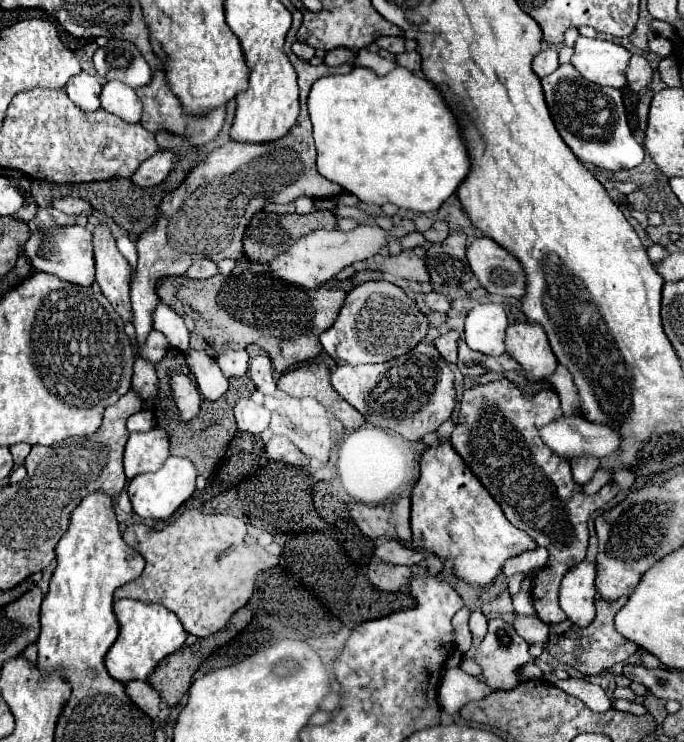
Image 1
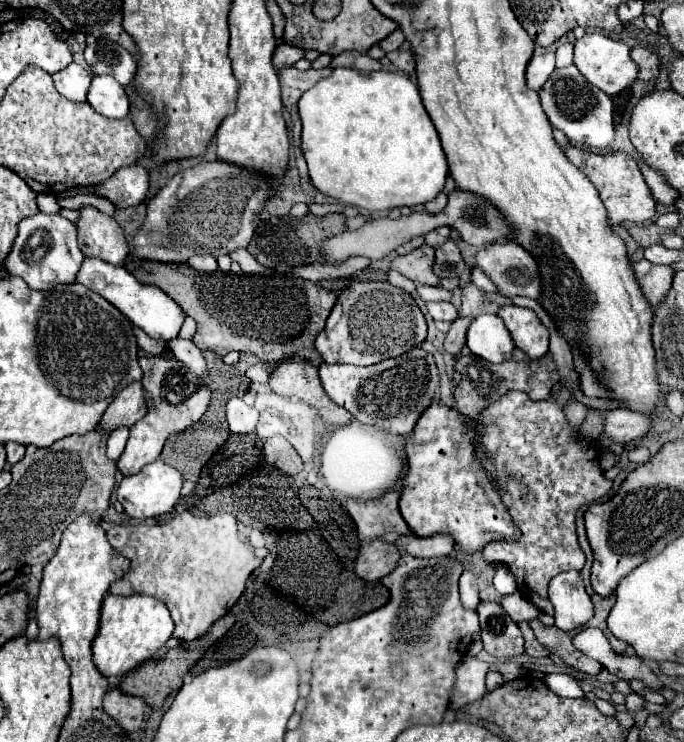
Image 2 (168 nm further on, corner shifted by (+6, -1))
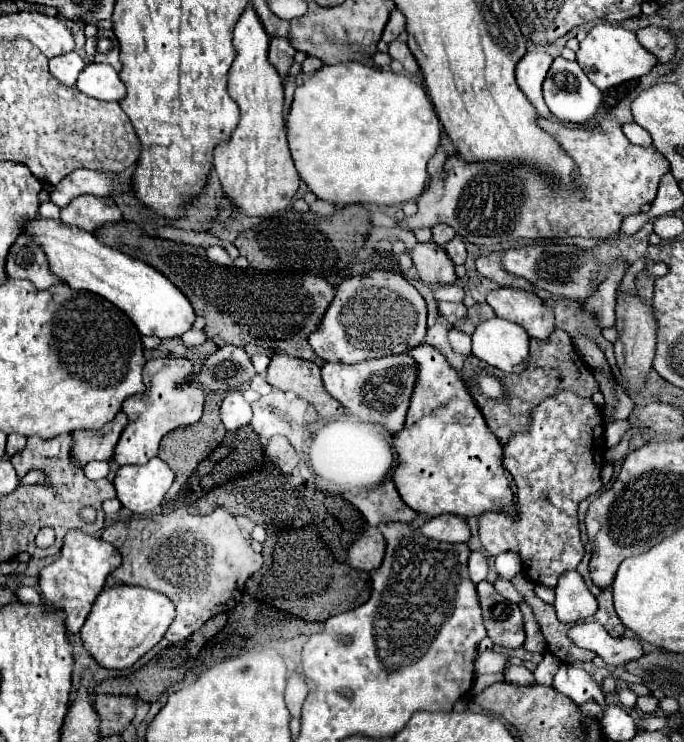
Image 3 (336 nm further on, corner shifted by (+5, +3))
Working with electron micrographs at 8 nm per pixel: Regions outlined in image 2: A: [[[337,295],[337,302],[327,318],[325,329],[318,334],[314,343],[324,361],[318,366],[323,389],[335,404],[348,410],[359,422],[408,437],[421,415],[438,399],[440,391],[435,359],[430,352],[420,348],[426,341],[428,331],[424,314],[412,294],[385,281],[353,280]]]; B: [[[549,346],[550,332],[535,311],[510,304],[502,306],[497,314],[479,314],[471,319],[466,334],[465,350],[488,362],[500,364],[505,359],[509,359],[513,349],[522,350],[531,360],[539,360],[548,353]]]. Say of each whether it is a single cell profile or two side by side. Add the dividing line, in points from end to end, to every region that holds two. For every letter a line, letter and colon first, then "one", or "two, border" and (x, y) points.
A: two, border (419, 346), (413, 346), (395, 357), (389, 357), (370, 365), (324, 363)
B: two, border (495, 314), (502, 320), (515, 348)

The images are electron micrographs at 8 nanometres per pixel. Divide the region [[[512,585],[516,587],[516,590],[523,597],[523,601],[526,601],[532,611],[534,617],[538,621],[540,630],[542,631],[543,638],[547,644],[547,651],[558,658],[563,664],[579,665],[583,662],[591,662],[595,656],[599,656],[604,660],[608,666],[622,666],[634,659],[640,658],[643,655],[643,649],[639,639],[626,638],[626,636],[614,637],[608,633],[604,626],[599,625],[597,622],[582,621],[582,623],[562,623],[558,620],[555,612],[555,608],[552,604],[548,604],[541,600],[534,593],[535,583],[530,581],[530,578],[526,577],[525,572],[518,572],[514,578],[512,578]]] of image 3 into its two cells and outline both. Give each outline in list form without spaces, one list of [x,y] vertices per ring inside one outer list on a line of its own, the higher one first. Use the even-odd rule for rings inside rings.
[[[518,572],[511,582],[523,597],[523,601],[532,607],[534,617],[538,621],[543,638],[545,638],[547,651],[552,656],[558,658],[563,664],[570,665],[579,665],[594,660],[594,657],[597,656],[596,653],[585,650],[585,648],[579,648],[570,641],[569,631],[572,624],[560,622],[554,606],[536,596],[534,593],[535,583],[526,577],[525,572]]]
[[[597,622],[573,623],[569,637],[579,648],[596,653],[608,666],[624,667],[627,662],[643,655],[642,641],[623,635],[614,637]]]

